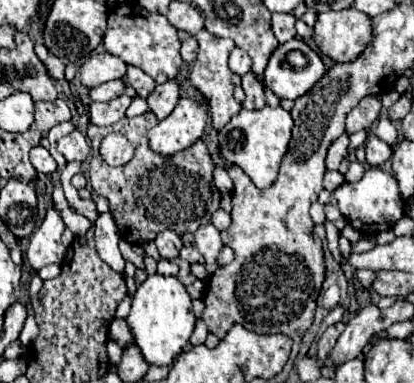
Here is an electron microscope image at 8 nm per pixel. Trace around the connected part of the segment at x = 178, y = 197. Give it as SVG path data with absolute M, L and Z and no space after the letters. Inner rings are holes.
M147 111L133 119L123 117L111 127L89 125L89 133L87 133L87 137L93 143L91 145L93 157L89 165L91 185L97 195L109 201L109 213L119 229L121 239L129 241L131 245L145 245L165 229L171 229L179 235L195 233L199 225L211 221L211 215L219 209L219 199L221 199L221 193L213 183L215 165L211 161L205 143L199 139L197 143L193 143L191 147L193 151L187 149L183 153L175 153L173 157L163 157L149 149L145 137L145 127L153 127L155 123L157 117L151 111ZM111 131L123 133L135 147L135 157L123 167L109 167L99 157L99 143Z

